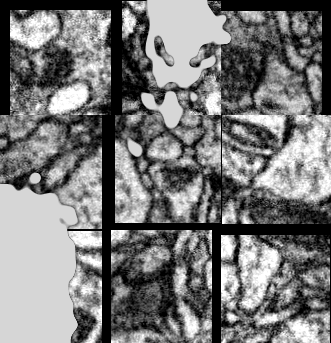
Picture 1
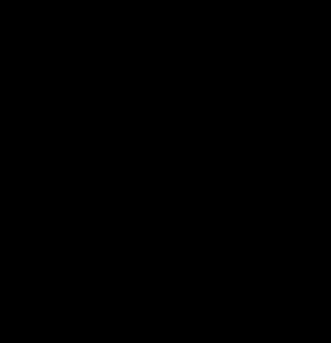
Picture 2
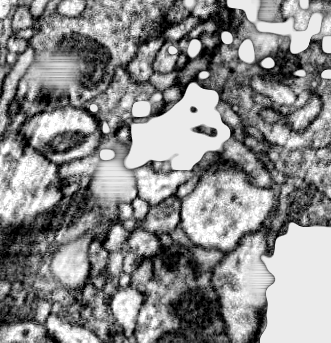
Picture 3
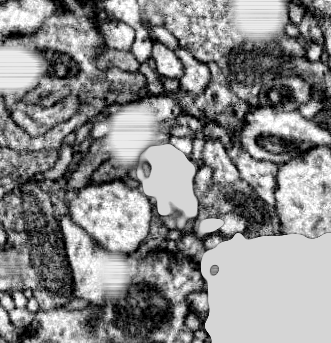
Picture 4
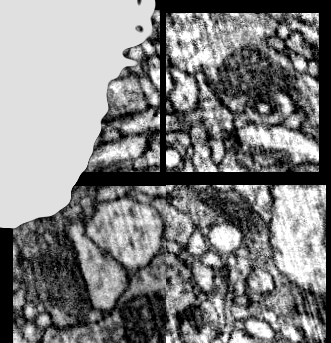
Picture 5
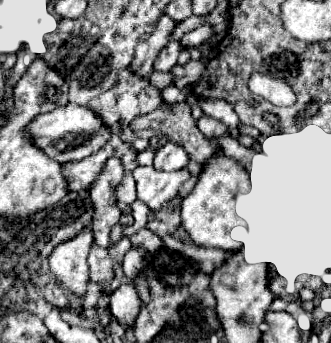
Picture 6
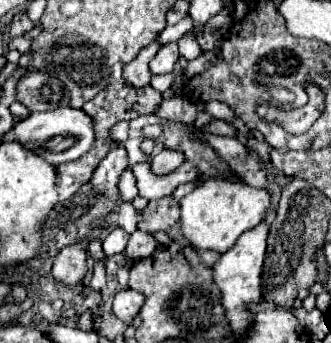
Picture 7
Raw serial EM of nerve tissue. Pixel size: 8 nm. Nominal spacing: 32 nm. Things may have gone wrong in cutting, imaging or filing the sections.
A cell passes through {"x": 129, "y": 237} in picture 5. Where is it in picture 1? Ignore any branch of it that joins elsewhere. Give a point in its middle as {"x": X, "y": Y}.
{"x": 94, "y": 208}

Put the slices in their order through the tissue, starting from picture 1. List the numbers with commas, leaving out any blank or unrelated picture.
1, 6, 3, 7, 4, 5

